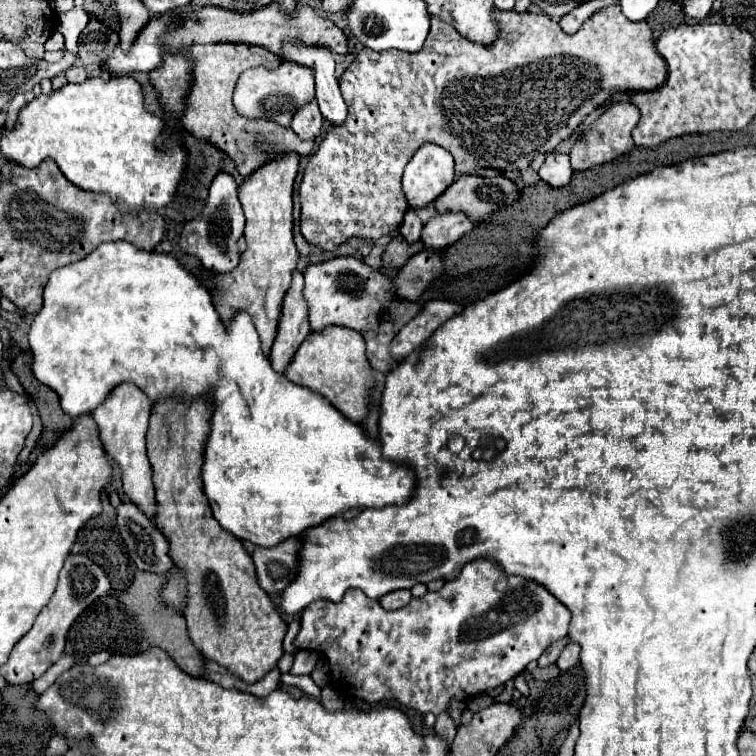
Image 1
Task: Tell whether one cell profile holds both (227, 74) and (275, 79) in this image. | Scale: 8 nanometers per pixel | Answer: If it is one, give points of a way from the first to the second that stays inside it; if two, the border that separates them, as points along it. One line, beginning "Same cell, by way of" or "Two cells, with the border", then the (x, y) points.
Two cells, with the border (252, 121), (237, 112), (232, 99), (239, 76), (245, 70), (254, 67), (276, 70), (282, 64), (282, 61)

